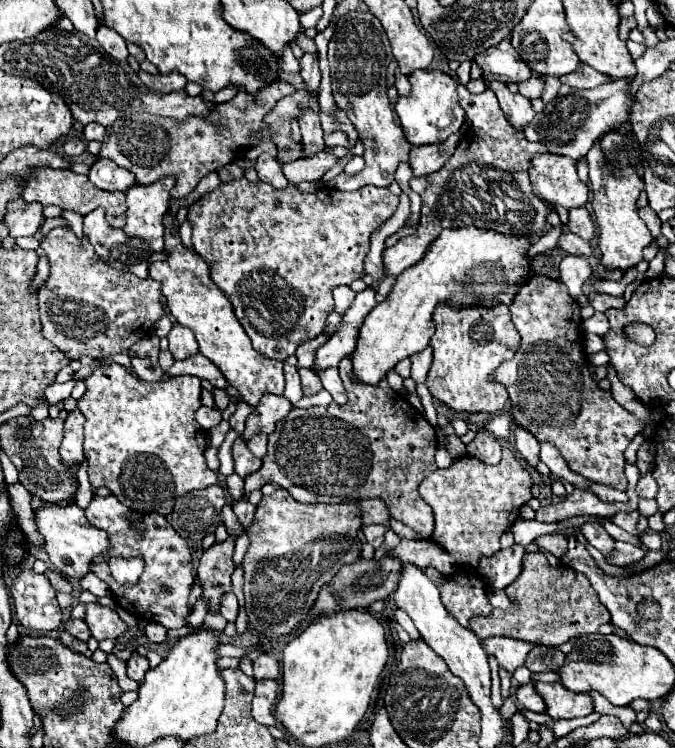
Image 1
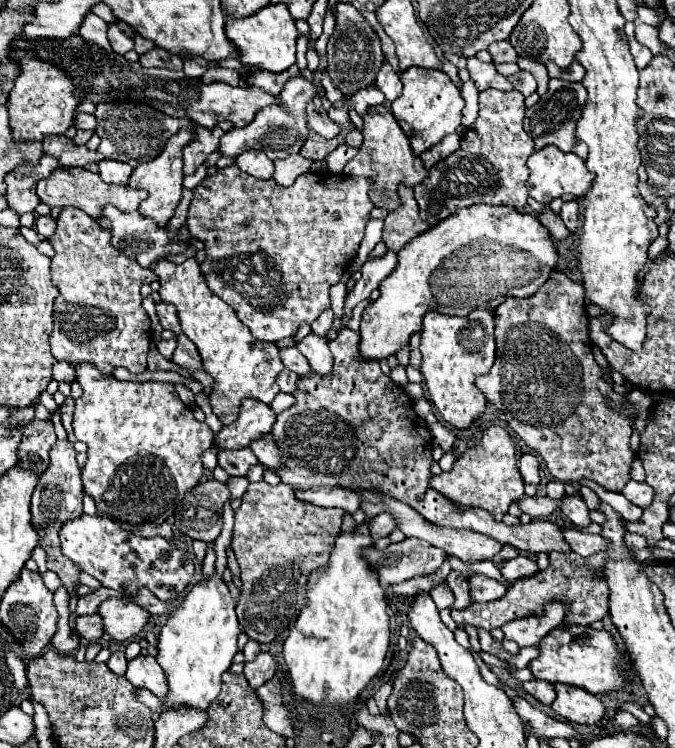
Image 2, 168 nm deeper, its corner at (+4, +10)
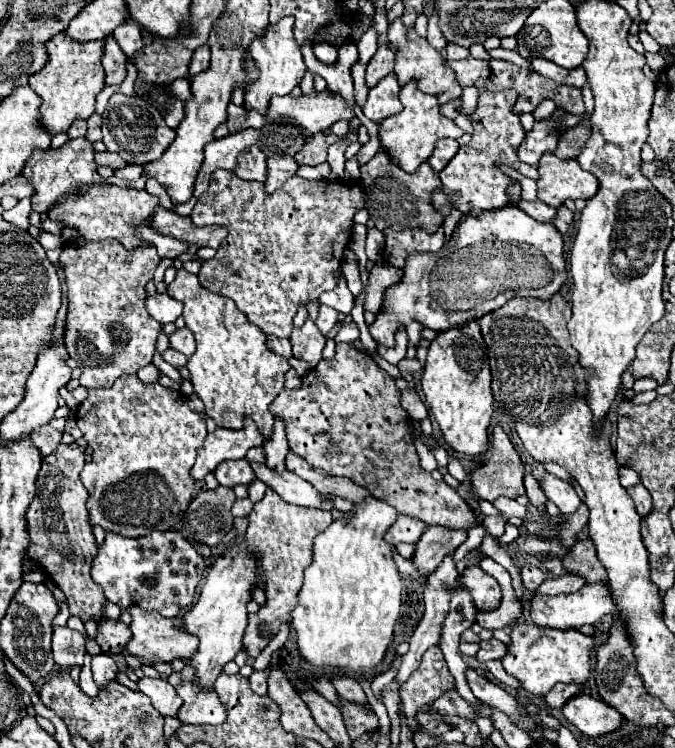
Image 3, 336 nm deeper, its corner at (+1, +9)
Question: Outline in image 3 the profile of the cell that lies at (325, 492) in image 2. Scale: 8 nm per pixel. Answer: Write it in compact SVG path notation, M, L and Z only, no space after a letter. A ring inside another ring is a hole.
M251 462L251 468L255 470L255 476L271 486L283 500L297 504L297 506L309 506L309 508L321 508L321 510L333 510L333 498L325 498L319 494L307 480L299 478L297 474L283 472L275 474L265 464Z

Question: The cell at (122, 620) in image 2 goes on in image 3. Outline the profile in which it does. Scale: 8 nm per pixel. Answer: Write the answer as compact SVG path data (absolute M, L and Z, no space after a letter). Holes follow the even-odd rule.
M129 606L127 612L131 614L131 640L127 642L127 650L139 656L145 664L155 660L171 662L173 658L187 658L191 650L195 650L197 642L191 634L183 634L173 620L161 618L151 610L143 610L139 606Z

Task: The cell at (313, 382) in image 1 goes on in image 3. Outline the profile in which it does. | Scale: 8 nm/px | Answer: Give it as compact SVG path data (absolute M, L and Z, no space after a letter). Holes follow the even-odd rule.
M269 338L267 340L267 346L275 352L275 354L279 354L279 356L283 356L283 358L291 358L293 354L291 354L291 342L289 342L288 338Z

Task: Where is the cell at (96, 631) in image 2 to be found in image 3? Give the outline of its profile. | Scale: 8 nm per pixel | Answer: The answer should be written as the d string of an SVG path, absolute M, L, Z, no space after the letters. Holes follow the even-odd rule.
M105 618L97 626L97 638L95 640L101 646L101 650L107 654L123 650L127 644L127 638L131 638L131 630L129 630L129 626L125 626L119 620Z

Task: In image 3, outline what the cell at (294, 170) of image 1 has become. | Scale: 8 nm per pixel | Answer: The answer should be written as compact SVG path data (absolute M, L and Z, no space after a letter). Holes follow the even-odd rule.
M277 156L277 158L267 158L267 180L265 180L265 190L275 192L279 190L291 176L297 174L299 164L291 156Z

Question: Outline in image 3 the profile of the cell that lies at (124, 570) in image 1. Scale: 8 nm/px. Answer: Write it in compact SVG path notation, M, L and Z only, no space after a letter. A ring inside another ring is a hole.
M165 530L141 538L125 538L115 532L105 534L105 542L91 558L91 578L103 588L105 598L123 610L139 604L145 610L157 610L165 618L181 614L193 604L195 588L203 578L205 560L195 552L181 532Z

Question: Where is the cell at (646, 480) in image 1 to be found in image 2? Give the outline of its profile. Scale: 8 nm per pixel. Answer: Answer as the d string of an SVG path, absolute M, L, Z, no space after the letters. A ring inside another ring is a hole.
M628 481L626 487L622 489L622 495L624 495L630 503L634 503L634 505L638 505L638 507L642 507L642 509L648 507L648 505L652 503L652 499L654 499L652 487L646 485L646 483L638 483L638 481Z

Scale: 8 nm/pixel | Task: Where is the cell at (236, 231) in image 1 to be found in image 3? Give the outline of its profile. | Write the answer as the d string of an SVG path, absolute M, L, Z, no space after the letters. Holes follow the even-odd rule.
M219 168L219 170L215 170L215 172L211 174L211 182L209 182L207 192L203 192L203 194L199 196L199 200L197 200L197 204L195 204L193 212L191 212L191 220L195 222L195 226L221 226L221 228L227 228L229 234L227 234L227 238L221 242L221 246L217 248L215 258L205 260L205 262L201 264L201 270L199 270L199 274L197 274L197 276L199 276L199 282L201 282L201 286L205 286L207 290L231 298L231 300L235 302L235 306L249 318L249 322L255 324L255 326L259 326L259 330L261 330L263 334L267 334L267 336L277 336L277 338L289 338L289 334L291 334L291 330L293 330L293 322L291 322L291 320L293 320L297 308L299 308L299 306L307 306L309 302L319 304L321 292L333 290L333 288L337 286L339 276L341 276L343 252L345 252L345 248L347 248L347 244L349 244L349 240L351 240L351 236L353 236L353 226L355 226L353 216L363 208L363 204L365 204L365 194L363 194L363 188L359 186L359 182L345 182L345 180L317 180L317 182L315 182L315 180L305 180L305 178L301 178L301 176L293 176L293 178L291 178L289 182L285 182L279 190L275 190L273 194L269 194L269 192L265 192L265 184L263 184L263 182L245 182L245 180L241 180L239 176L235 176L235 172Z

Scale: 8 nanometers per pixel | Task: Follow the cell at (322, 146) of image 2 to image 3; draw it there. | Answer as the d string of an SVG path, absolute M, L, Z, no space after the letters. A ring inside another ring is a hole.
M313 134L303 150L299 150L299 154L295 154L295 160L301 164L309 164L309 166L315 166L315 164L321 164L321 162L327 162L327 148L335 142L341 142L339 136L335 134Z

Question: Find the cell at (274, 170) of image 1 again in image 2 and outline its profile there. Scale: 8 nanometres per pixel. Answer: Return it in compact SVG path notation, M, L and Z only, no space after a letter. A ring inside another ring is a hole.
M244 151L240 157L236 157L236 165L252 175L252 177L258 177L258 179L270 179L272 173L274 173L274 163L266 157L266 153L260 153L260 151Z

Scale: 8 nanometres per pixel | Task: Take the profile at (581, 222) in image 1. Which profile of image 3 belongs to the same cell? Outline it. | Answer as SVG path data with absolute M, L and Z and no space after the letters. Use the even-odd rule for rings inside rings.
M559 206L557 208L557 218L555 218L555 228L561 232L561 234L565 234L569 228L571 228L571 224L573 224L573 212L567 208L567 206Z

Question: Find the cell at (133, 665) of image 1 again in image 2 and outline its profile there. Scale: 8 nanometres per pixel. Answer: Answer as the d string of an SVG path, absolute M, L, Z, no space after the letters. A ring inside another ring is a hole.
M138 655L136 659L132 659L128 663L128 671L126 671L126 679L134 685L134 687L142 687L148 689L150 693L154 693L160 701L166 697L168 693L168 679L164 677L164 671L160 669L160 665L156 663L154 657L144 657Z

